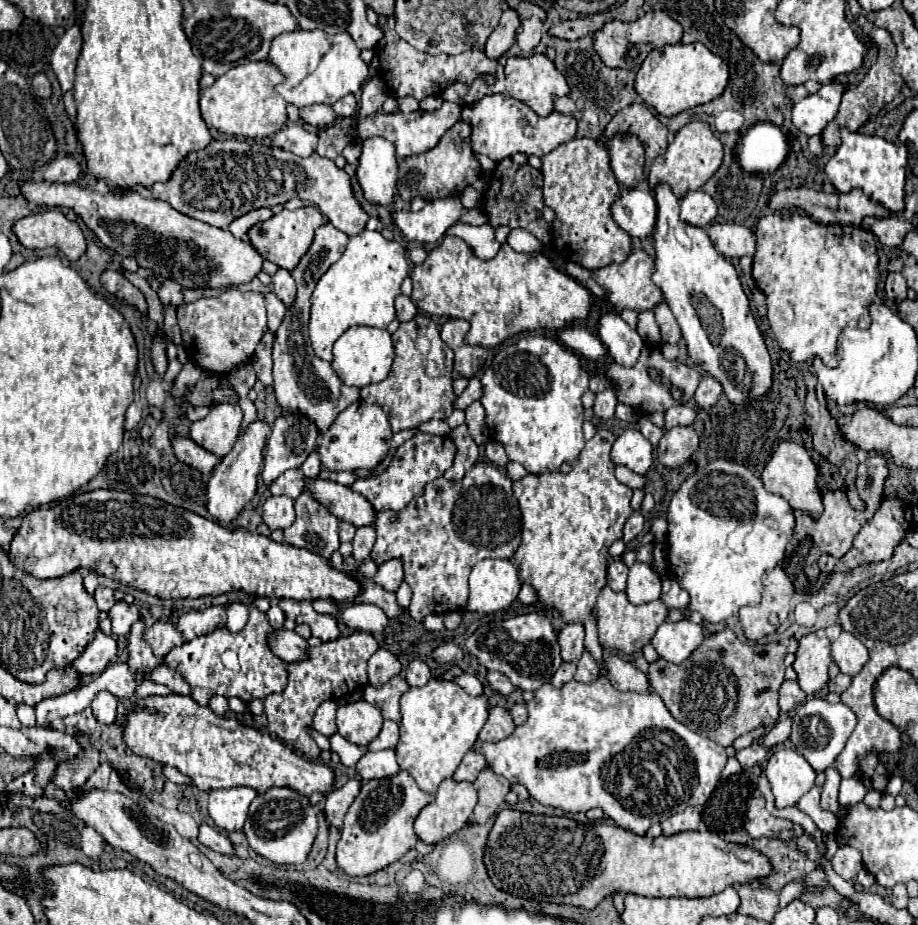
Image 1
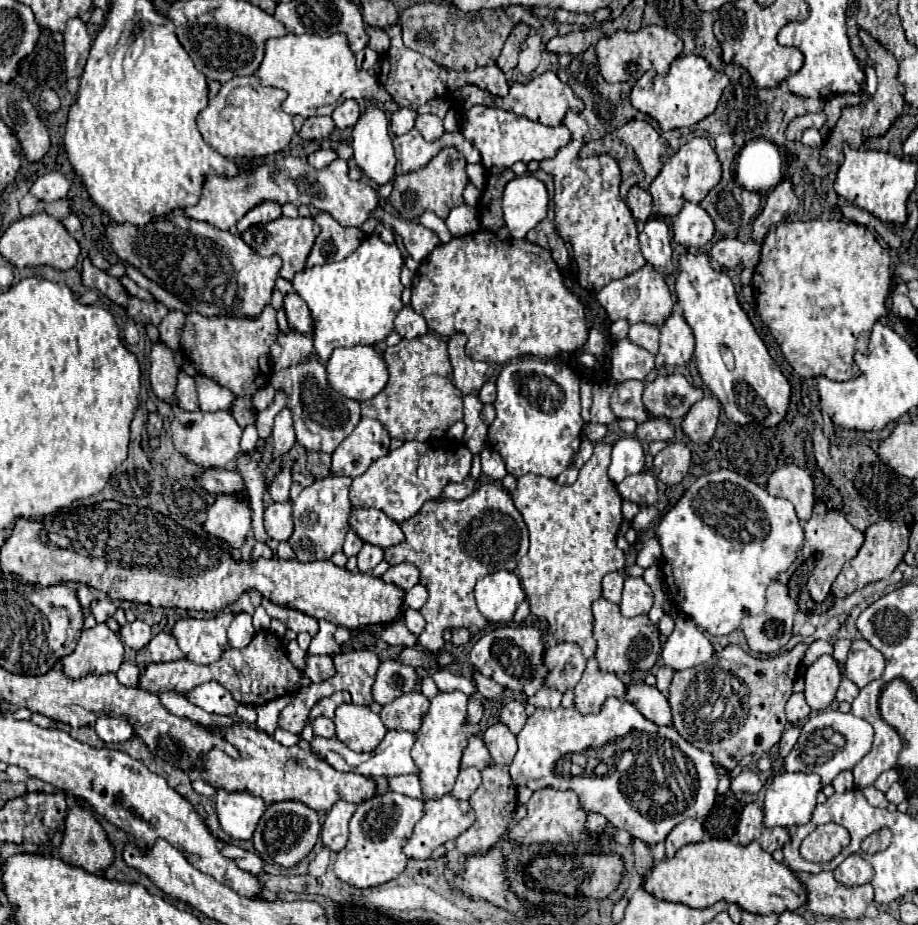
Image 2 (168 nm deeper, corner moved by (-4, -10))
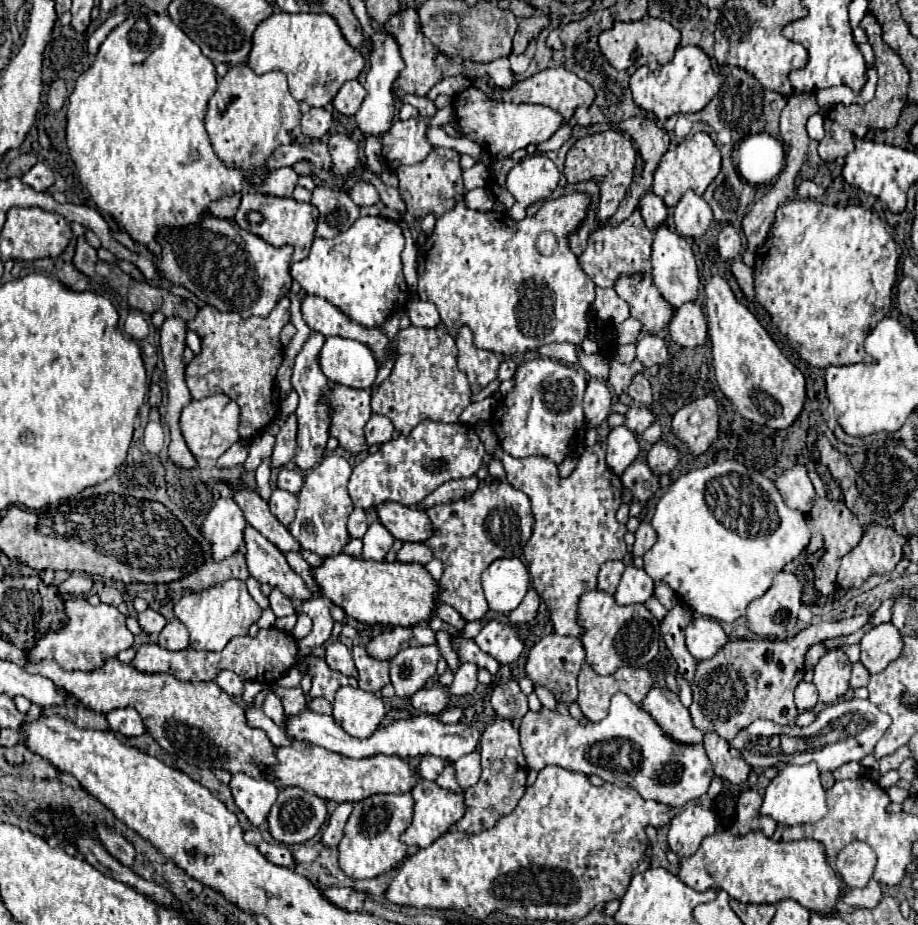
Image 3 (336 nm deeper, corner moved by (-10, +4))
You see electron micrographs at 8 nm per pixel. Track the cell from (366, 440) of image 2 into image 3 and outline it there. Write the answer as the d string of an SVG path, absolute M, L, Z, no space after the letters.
M372 414L368 424L364 426L364 440L368 446L374 446L374 444L384 444L390 440L392 436L392 422L390 418L386 416L380 416L380 414Z

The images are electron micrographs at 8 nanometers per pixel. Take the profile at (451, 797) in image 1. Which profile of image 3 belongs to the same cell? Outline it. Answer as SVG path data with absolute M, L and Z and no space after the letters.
M418 782L412 788L414 794L414 820L410 824L410 828L402 834L402 842L406 842L412 850L416 848L428 848L430 844L434 844L442 834L448 832L448 828L452 824L456 824L464 812L466 812L466 802L464 802L464 794L456 794L452 790L440 788L436 782Z

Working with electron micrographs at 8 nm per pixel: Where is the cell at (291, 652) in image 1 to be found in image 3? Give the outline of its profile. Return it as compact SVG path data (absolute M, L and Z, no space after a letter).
M330 642L326 644L326 656L324 656L326 664L332 670L338 670L346 676L354 676L356 678L356 670L354 670L354 662L352 656L348 652L348 648L342 642Z

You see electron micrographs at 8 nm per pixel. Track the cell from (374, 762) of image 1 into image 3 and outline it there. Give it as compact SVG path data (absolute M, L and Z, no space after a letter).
M424 756L422 762L416 768L416 774L420 780L436 780L440 776L444 768L444 760L442 758L434 758L434 756Z

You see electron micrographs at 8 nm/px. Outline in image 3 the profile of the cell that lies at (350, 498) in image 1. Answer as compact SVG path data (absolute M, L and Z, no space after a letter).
M382 502L374 508L380 524L402 542L424 542L432 534L430 518L424 510L408 508L398 502Z

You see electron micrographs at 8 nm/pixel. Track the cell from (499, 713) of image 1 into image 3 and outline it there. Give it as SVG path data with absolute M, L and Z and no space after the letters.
M494 718L486 726L486 730L482 732L482 738L480 738L480 756L482 756L482 776L474 786L470 786L464 792L466 814L460 822L456 822L458 832L466 832L466 834L478 834L482 830L496 826L496 822L502 816L510 814L516 808L518 800L522 798L522 794L526 790L528 766L522 756L518 728L510 720Z

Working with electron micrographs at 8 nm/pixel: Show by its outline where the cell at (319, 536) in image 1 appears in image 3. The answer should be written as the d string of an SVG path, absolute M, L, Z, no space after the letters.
M336 454L326 456L316 468L312 468L306 474L304 486L298 494L296 518L288 526L288 530L294 536L294 540L300 542L302 548L306 548L310 552L316 552L322 558L342 552L344 546L350 540L350 534L346 530L348 516L354 510L352 498L348 494L350 474L352 474L352 466L344 458L340 458Z

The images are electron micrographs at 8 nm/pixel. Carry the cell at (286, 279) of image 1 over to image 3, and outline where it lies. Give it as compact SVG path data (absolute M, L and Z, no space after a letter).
M306 294L302 300L302 316L304 316L304 322L312 330L322 332L324 336L344 336L344 338L364 342L366 346L372 348L376 360L382 362L388 340L384 338L380 326L374 326L370 330L364 326L358 326L358 324L350 322L350 318L346 318L328 300L312 296L312 294Z

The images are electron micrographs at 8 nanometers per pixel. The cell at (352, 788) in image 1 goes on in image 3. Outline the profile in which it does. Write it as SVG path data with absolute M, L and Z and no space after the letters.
M342 802L336 806L336 810L330 814L330 820L326 824L326 830L322 834L322 842L328 846L328 848L336 848L342 840L342 834L344 834L344 826L346 826L346 820L352 812L352 802Z

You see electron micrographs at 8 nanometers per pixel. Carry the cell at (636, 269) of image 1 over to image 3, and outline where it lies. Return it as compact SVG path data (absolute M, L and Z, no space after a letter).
M650 272L622 274L616 280L614 290L622 300L628 302L630 314L642 322L642 332L654 334L662 330L674 314L670 302L666 302L654 286Z

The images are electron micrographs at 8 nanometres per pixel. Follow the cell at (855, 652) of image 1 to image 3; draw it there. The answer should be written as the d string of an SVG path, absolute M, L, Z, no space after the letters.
M892 624L874 626L860 640L860 662L870 674L882 672L902 652L902 638Z

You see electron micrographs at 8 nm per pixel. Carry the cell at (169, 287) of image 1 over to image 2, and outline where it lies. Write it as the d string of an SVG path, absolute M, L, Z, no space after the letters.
M168 312L168 316L160 322L158 330L160 330L160 342L166 344L168 348L172 348L172 352L176 352L180 348L180 334L184 328L184 312Z

